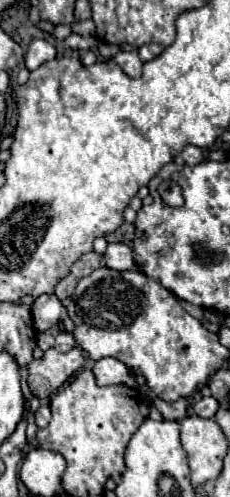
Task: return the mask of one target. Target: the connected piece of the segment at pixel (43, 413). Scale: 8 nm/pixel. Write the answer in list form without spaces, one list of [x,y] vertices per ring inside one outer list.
[[[41,400],[37,412],[35,412],[35,422],[37,422],[37,428],[45,428],[49,424],[49,418],[51,418],[51,412],[49,412],[49,402],[47,400]]]

